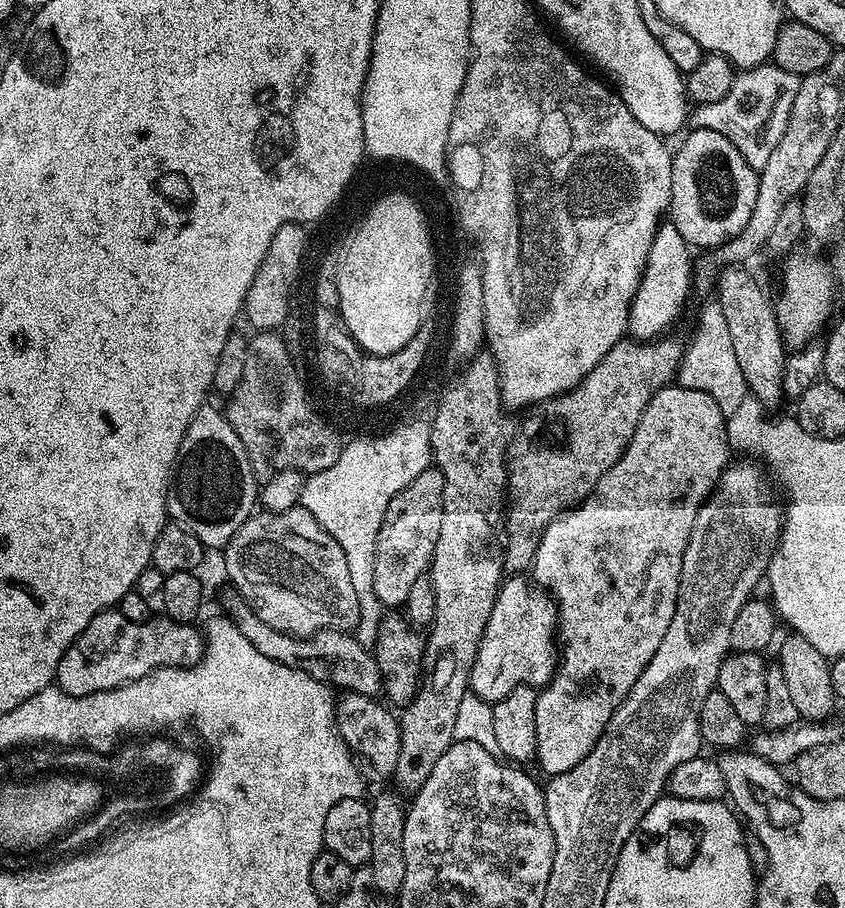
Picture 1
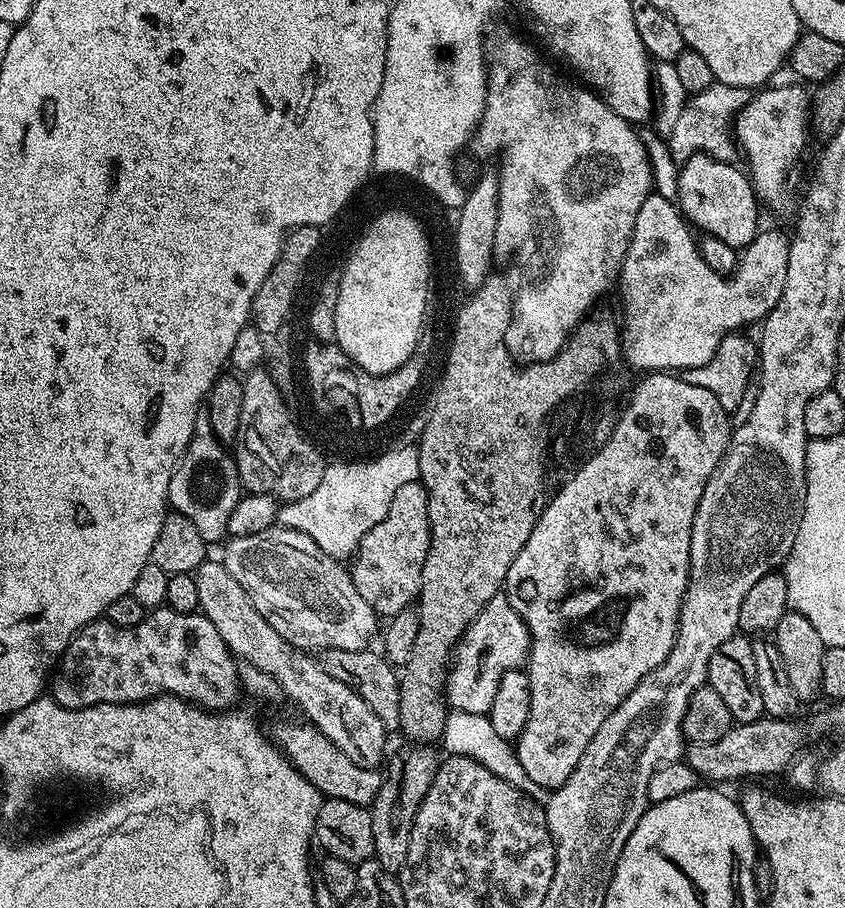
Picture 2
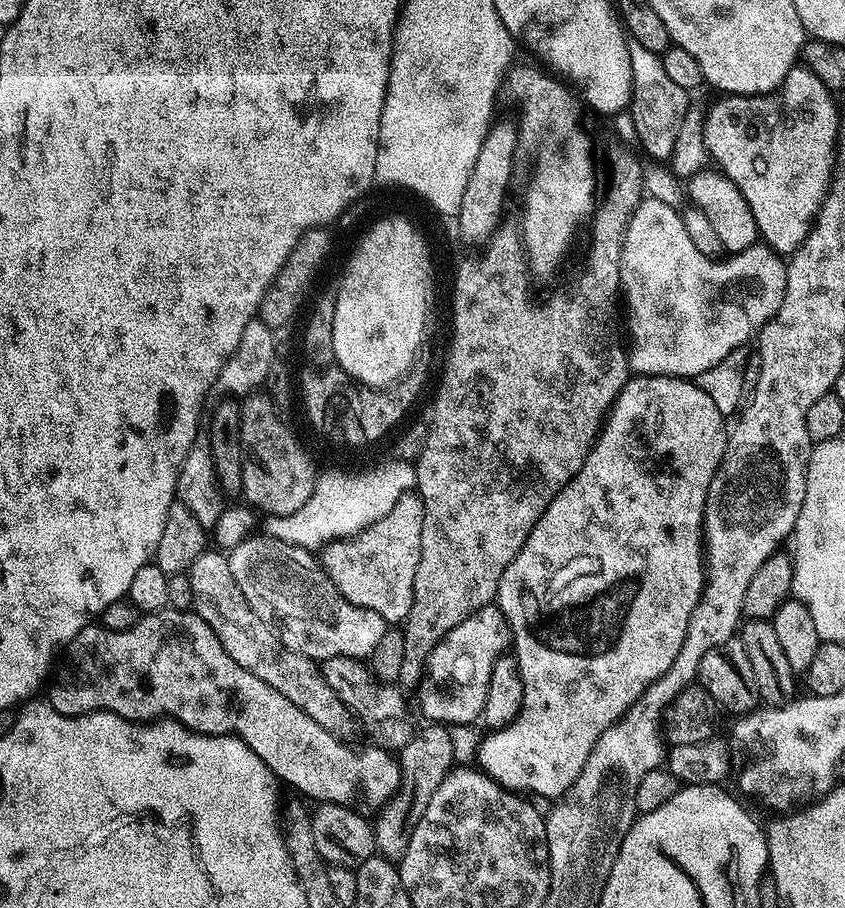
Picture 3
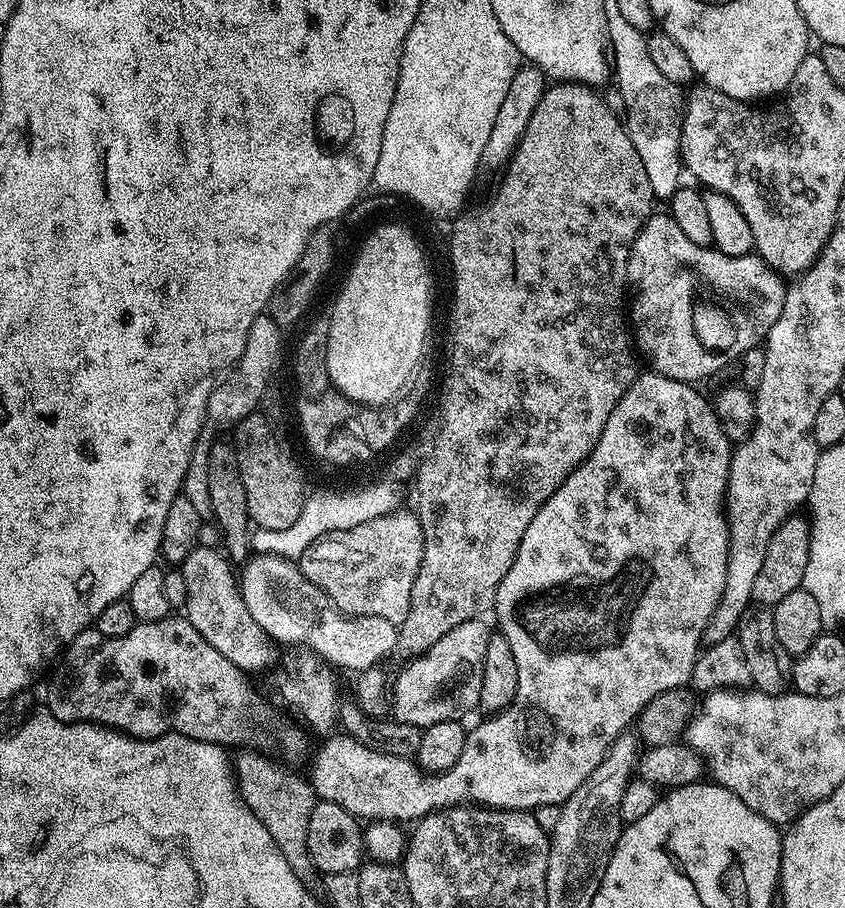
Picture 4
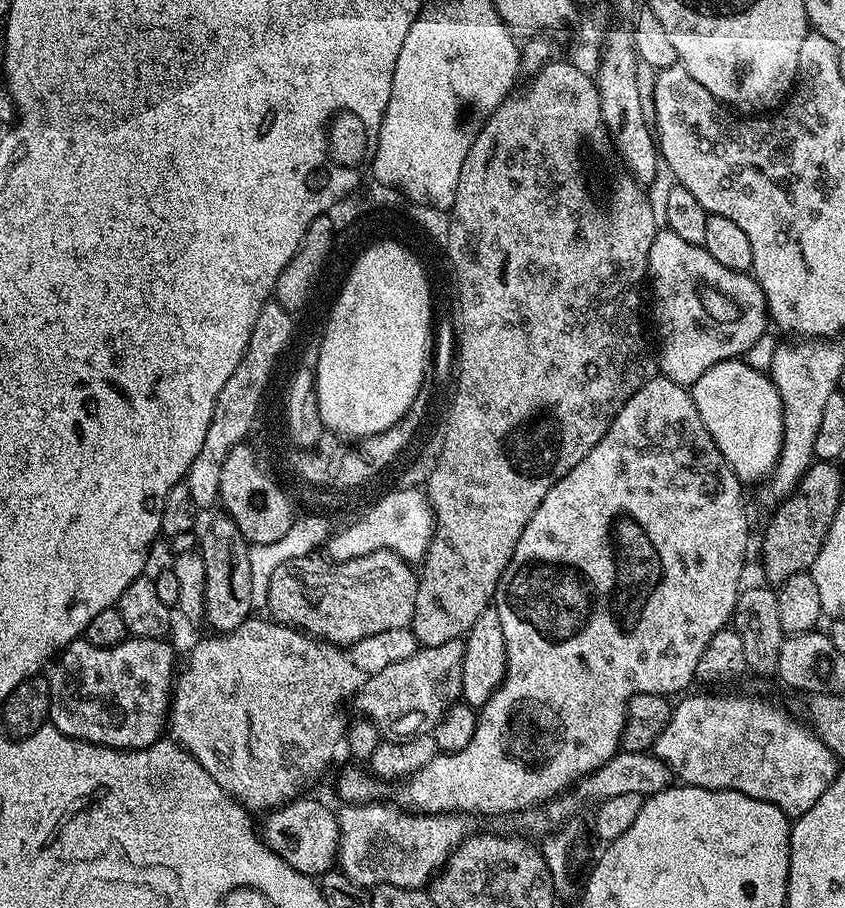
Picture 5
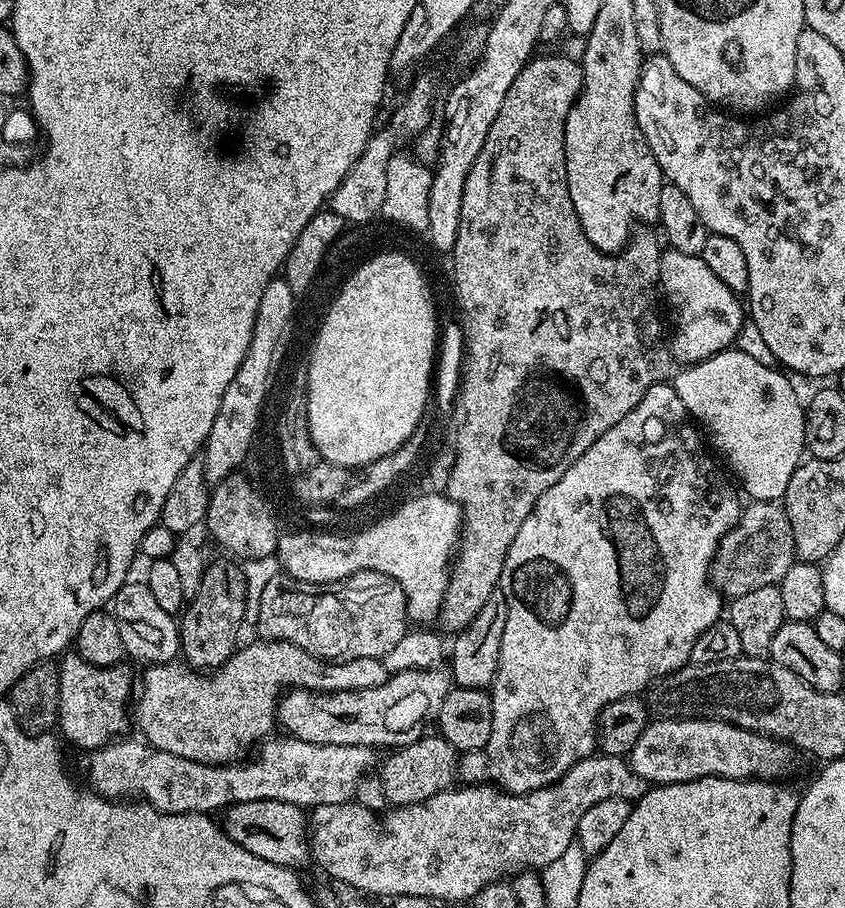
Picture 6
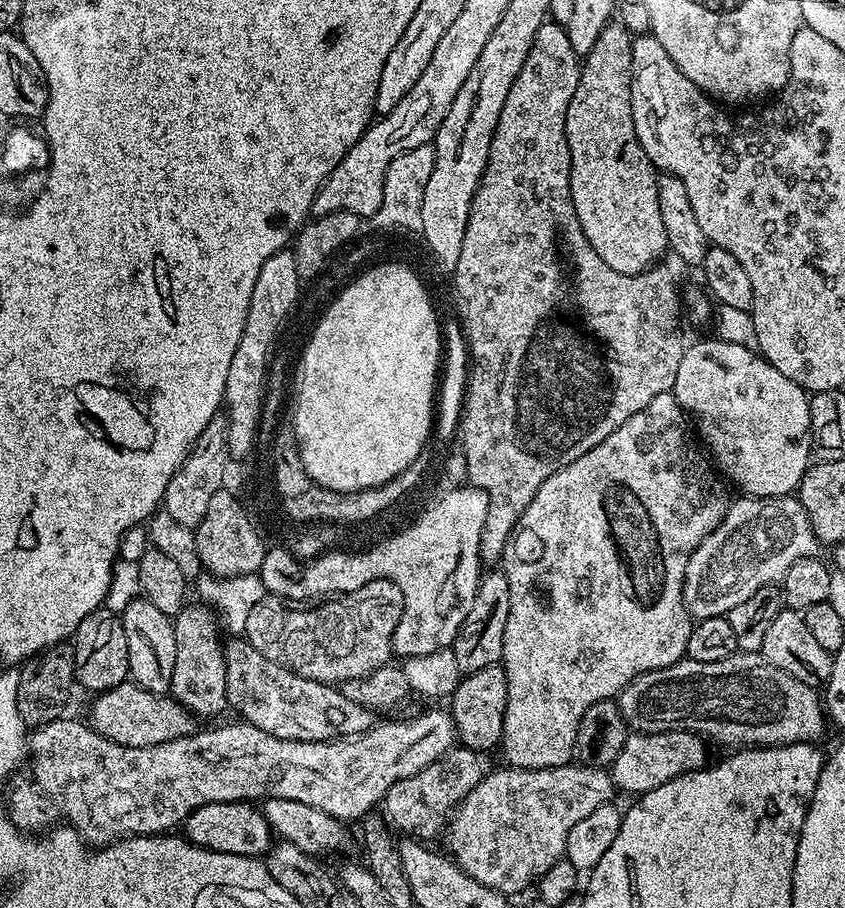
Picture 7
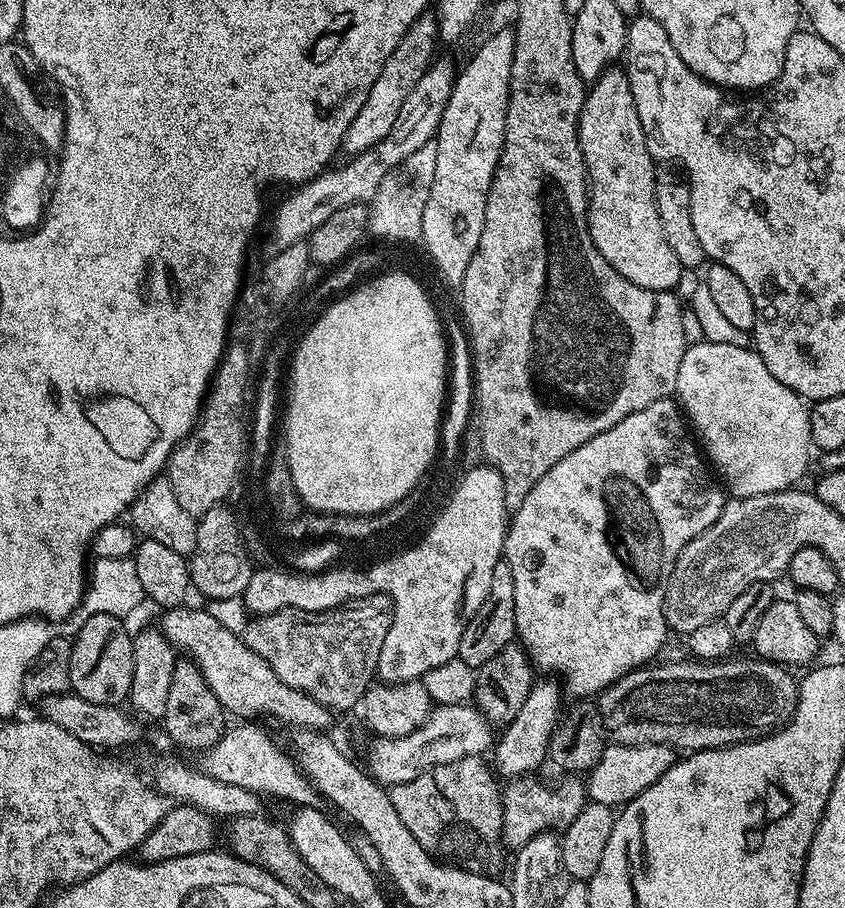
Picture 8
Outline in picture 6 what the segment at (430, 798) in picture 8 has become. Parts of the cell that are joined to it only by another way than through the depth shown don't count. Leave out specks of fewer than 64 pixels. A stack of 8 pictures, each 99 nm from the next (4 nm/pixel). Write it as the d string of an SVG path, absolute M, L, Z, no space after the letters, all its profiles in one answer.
M439 734L424 736L413 744L405 743L389 756L392 757L385 762L380 772L378 770L378 779L382 790L386 790L389 805L421 804L434 794L453 787L458 772L458 753Z

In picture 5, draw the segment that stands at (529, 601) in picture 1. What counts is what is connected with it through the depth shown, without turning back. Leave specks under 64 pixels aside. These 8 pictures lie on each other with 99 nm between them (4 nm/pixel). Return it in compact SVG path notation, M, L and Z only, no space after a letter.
M463 639L442 642L442 646L421 647L410 654L410 658L394 662L394 666L386 666L386 670L373 672L365 679L362 690L354 697L354 705L360 711L357 713L388 738L416 738L421 734L431 733L446 710L461 699L463 658Z

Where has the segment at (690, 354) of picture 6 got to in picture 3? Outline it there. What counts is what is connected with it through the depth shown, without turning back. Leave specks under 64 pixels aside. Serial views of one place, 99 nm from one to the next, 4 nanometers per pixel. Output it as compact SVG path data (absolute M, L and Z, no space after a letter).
M652 196L641 200L639 206L628 223L626 238L622 246L622 266L620 267L620 287L622 300L626 305L626 332L632 335L630 340L630 368L633 373L642 376L679 376L681 378L697 378L711 367L717 366L731 351L738 350L748 344L747 340L757 335L760 329L776 315L782 306L782 298L786 294L788 281L788 266L785 257L775 252L763 242L751 244L746 250L725 255L723 258L713 258L702 254L702 250L694 250L694 241L686 234L686 226L682 226L680 212L675 207L666 205Z

